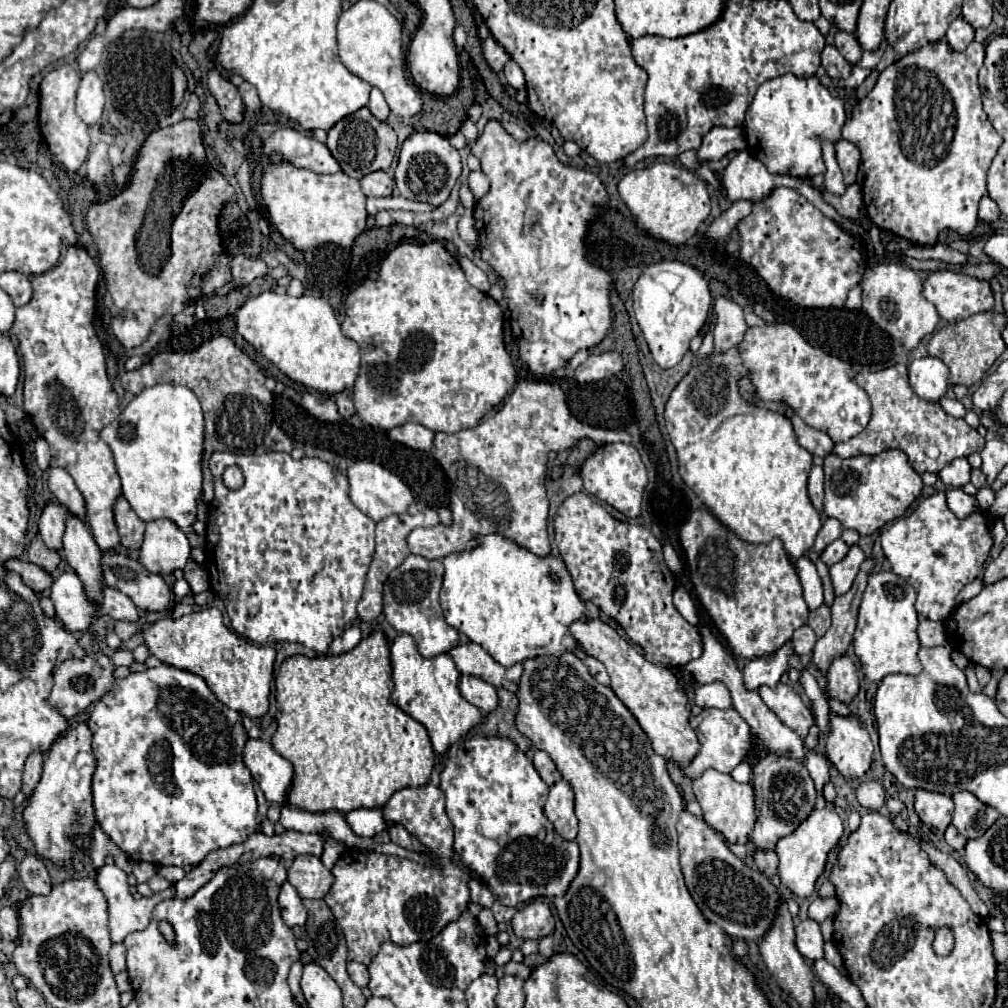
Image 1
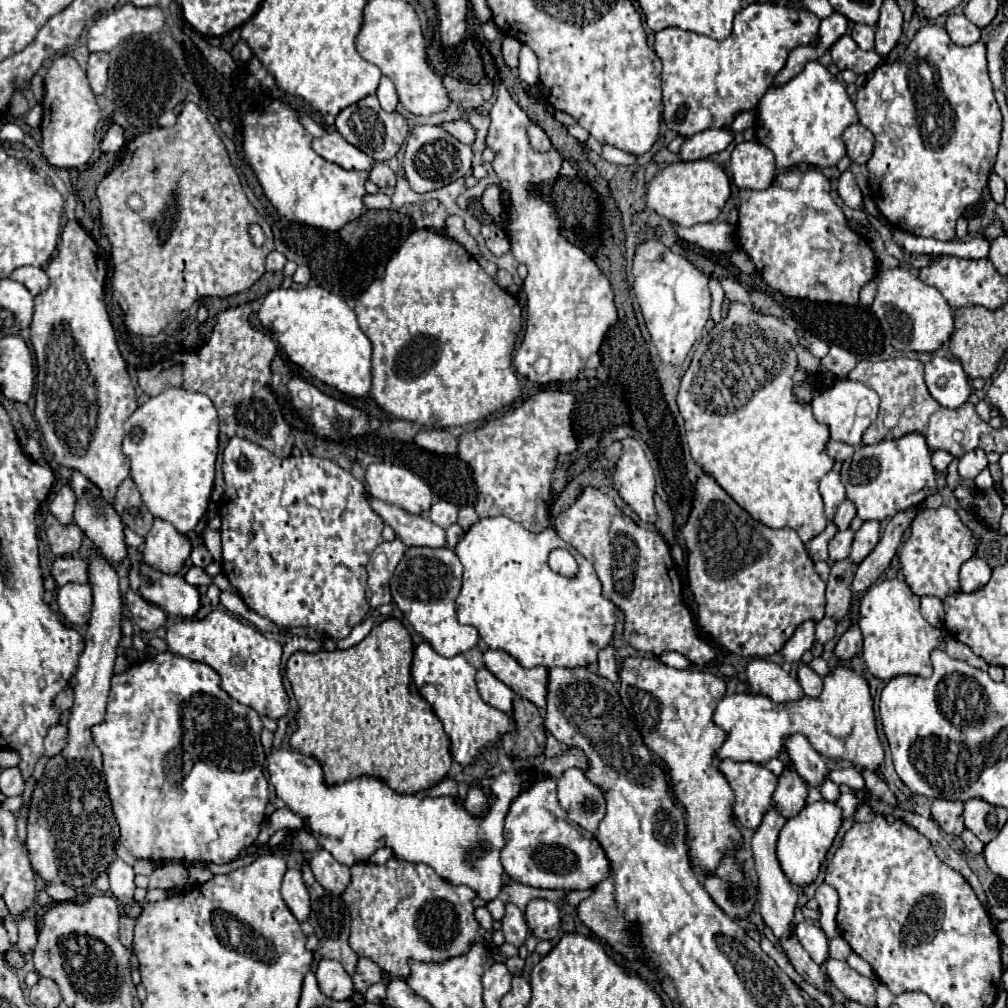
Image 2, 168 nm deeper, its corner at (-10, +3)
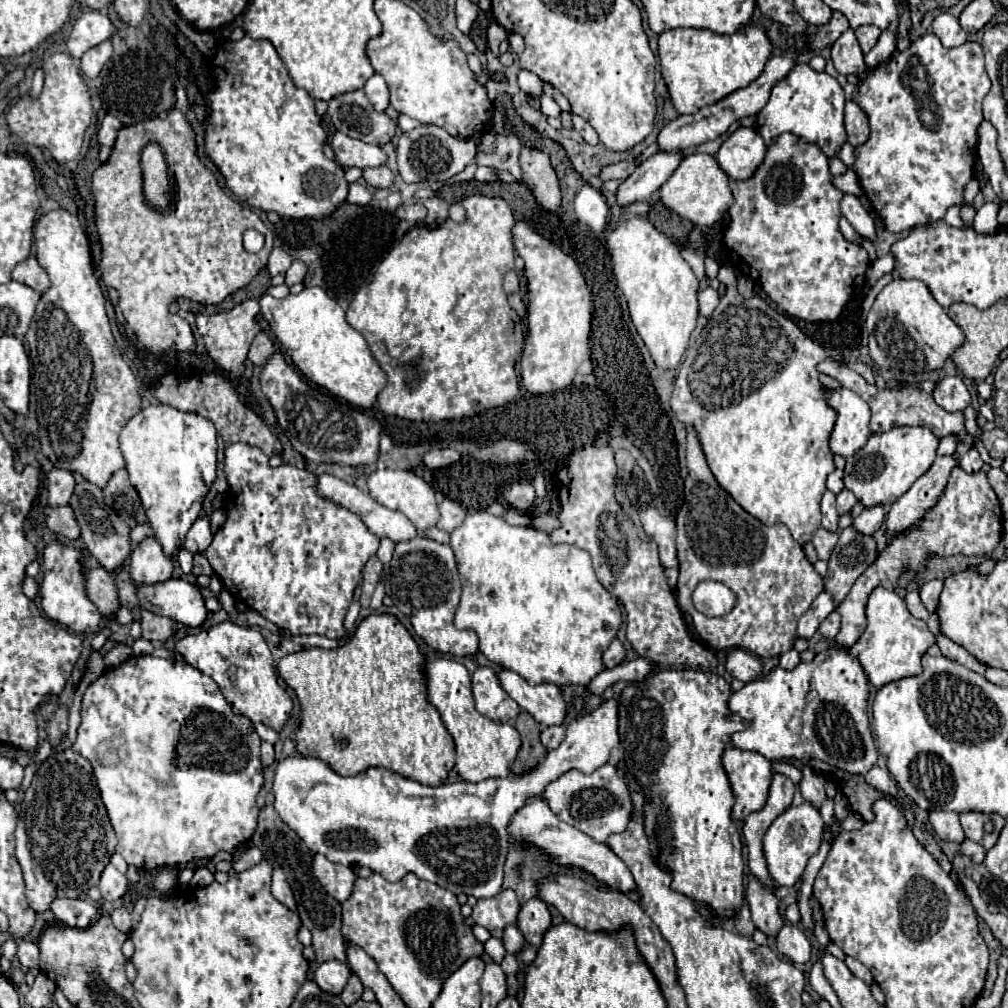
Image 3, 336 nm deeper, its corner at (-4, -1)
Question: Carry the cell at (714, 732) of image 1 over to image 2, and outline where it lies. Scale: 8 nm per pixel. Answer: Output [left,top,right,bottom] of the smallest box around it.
[714,666,884,770]

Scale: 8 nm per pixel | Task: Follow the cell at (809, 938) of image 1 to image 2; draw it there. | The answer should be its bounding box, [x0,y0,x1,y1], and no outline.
[794,920,828,964]

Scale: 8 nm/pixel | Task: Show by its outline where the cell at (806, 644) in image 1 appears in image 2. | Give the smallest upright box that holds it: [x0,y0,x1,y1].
[816,616,838,644]

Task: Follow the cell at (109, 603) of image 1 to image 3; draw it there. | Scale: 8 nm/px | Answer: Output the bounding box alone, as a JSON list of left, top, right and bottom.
[138,610,174,642]

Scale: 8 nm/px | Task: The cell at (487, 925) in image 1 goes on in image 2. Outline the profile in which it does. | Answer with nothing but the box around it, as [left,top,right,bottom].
[266,746,588,902]

